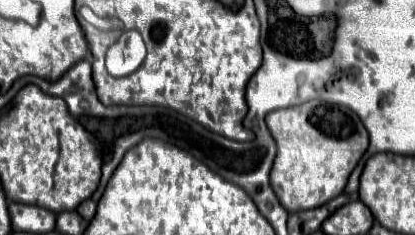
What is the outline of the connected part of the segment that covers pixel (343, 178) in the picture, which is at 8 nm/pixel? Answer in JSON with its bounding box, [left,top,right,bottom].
[265,100,369,212]

